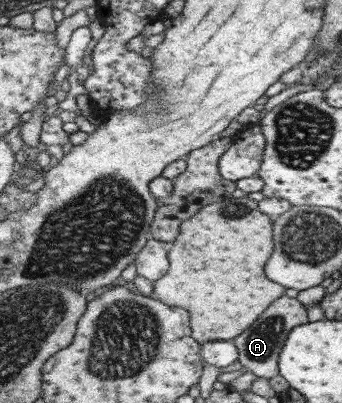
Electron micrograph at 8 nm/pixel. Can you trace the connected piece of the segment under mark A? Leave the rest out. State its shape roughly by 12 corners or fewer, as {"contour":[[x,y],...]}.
{"contour":[[280,296],[231,339],[256,377],[277,374],[284,337],[306,308]]}

